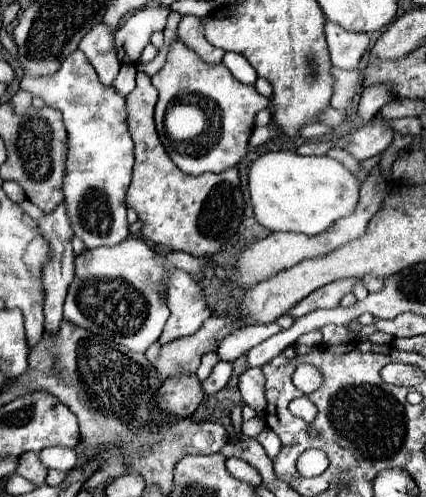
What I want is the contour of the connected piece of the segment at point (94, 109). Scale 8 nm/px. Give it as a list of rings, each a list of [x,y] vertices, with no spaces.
[[[79,49],[71,53],[53,75],[25,75],[21,79],[21,89],[43,97],[49,107],[55,107],[63,113],[69,133],[63,197],[73,233],[87,247],[117,245],[125,239],[125,235],[129,235],[125,217],[125,191],[133,171],[133,139],[127,127],[125,97],[99,81],[97,71]]]

